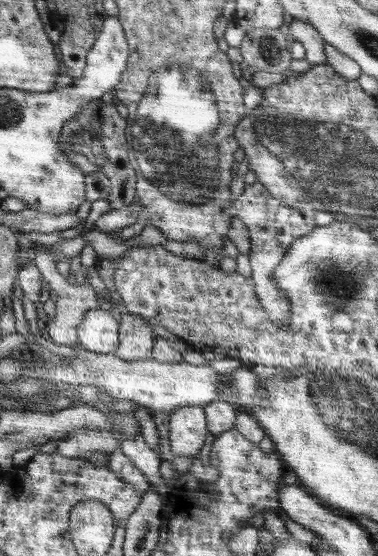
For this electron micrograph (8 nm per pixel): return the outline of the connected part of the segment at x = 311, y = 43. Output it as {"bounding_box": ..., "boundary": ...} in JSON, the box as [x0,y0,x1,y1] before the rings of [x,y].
{"bounding_box":[285,19,326,65],"boundary":[[[293,19],[293,22],[285,27],[287,34],[293,37],[294,41],[300,41],[306,49],[304,57],[311,65],[326,63],[324,52],[324,39],[307,21]]]}

